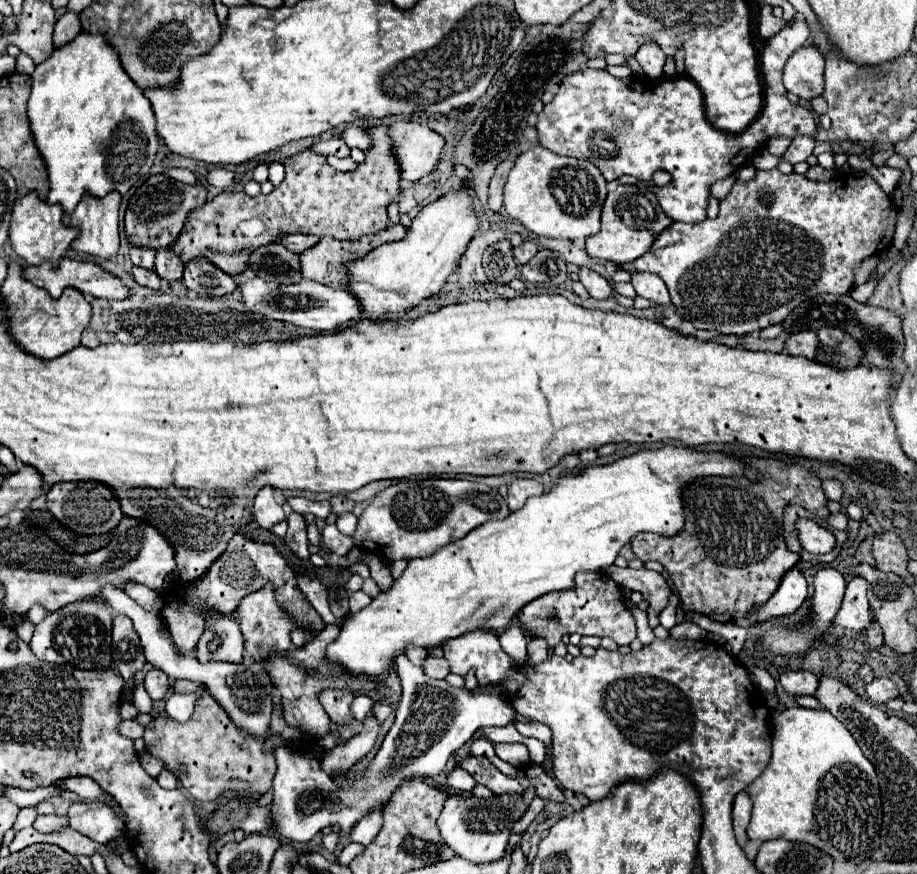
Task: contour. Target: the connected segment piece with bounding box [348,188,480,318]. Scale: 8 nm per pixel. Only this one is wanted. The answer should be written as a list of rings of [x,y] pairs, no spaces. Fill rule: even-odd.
[[[468,188],[448,190],[416,214],[402,240],[382,244],[364,258],[348,264],[348,270],[352,272],[348,290],[360,298],[360,304],[372,318],[380,318],[386,312],[410,310],[424,298],[440,292],[448,276],[456,270],[456,262],[472,242],[478,224],[476,198],[470,196]]]

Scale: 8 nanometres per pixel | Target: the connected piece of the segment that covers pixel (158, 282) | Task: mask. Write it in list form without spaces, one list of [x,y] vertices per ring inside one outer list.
[[[132,266],[132,276],[138,284],[144,284],[144,286],[150,286],[150,288],[160,288],[162,286],[162,278],[156,276],[156,270],[146,270],[146,268],[140,268],[140,266]]]

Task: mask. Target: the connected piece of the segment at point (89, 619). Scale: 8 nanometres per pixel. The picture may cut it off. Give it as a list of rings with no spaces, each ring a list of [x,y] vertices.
[[[84,598],[50,612],[40,624],[36,624],[30,648],[40,660],[52,664],[68,664],[82,670],[112,668],[112,614],[108,604],[100,598]]]

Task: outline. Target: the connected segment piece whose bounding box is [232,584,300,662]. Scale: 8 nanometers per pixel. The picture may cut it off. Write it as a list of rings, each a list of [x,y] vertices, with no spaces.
[[[266,584],[260,590],[244,596],[240,600],[240,604],[236,606],[232,618],[240,624],[240,630],[244,634],[243,662],[266,660],[272,650],[274,652],[286,652],[292,646],[292,640],[290,640],[292,630],[300,628],[298,622],[292,620],[290,614],[278,604],[272,584]]]

